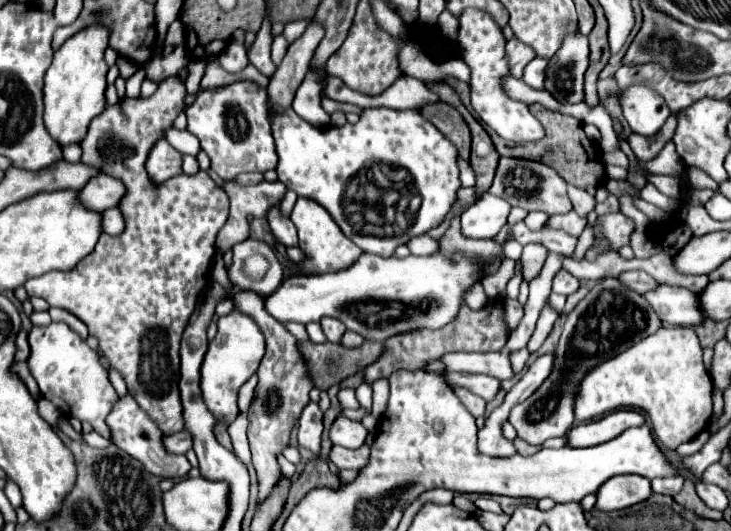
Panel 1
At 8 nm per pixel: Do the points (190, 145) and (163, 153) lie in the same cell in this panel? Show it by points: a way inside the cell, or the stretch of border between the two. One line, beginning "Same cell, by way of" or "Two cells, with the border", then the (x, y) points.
Two cells, with the border (164, 138), (168, 141), (171, 147), (174, 147), (183, 156)

